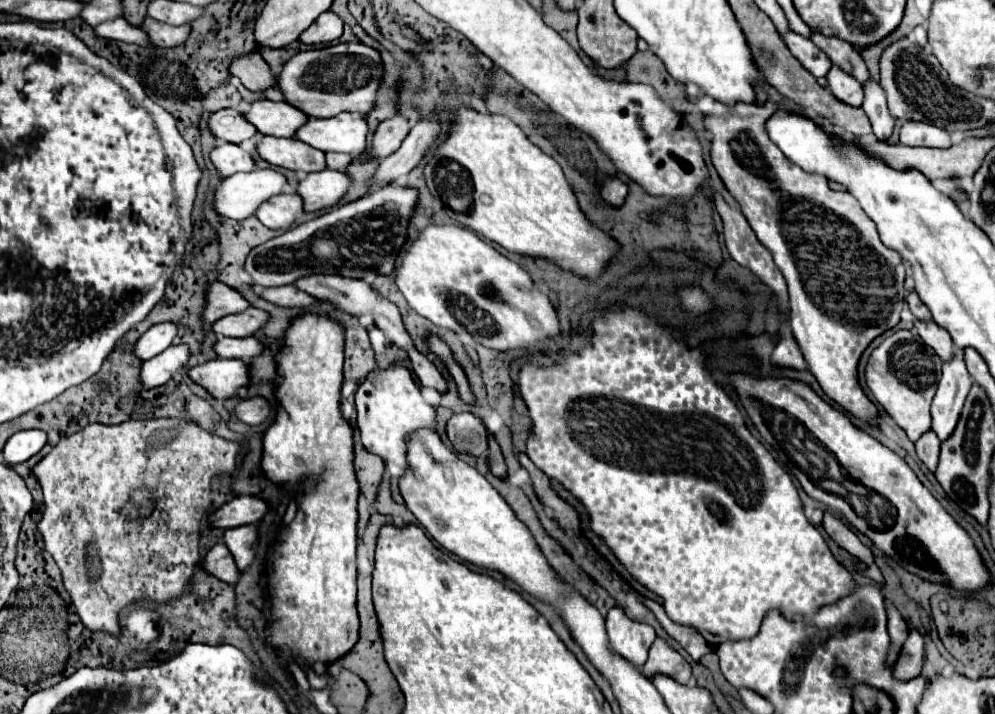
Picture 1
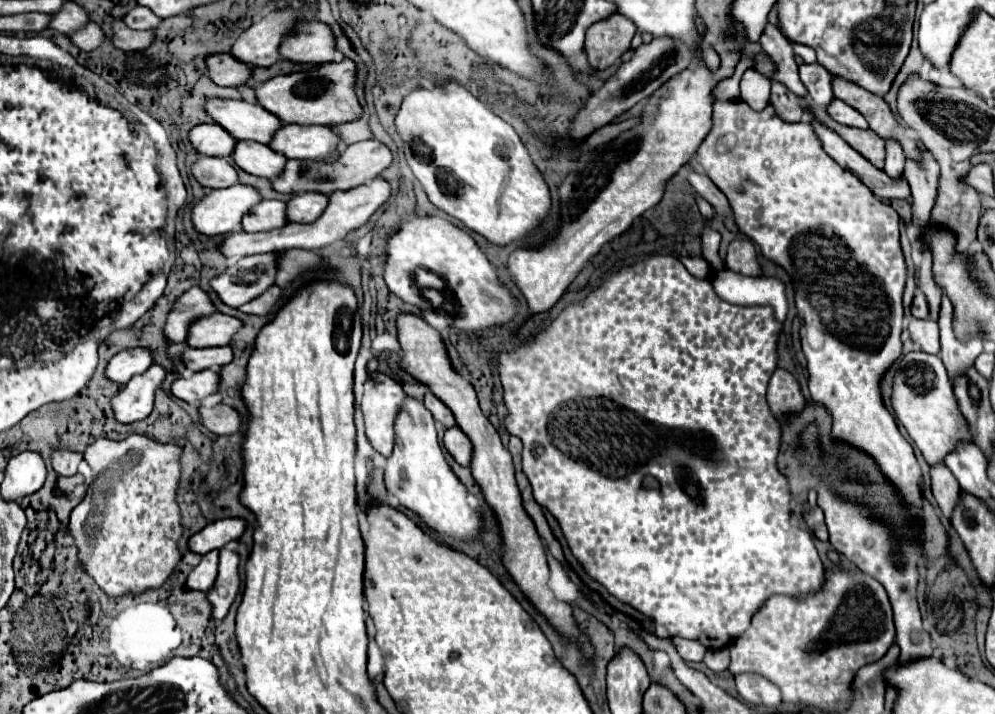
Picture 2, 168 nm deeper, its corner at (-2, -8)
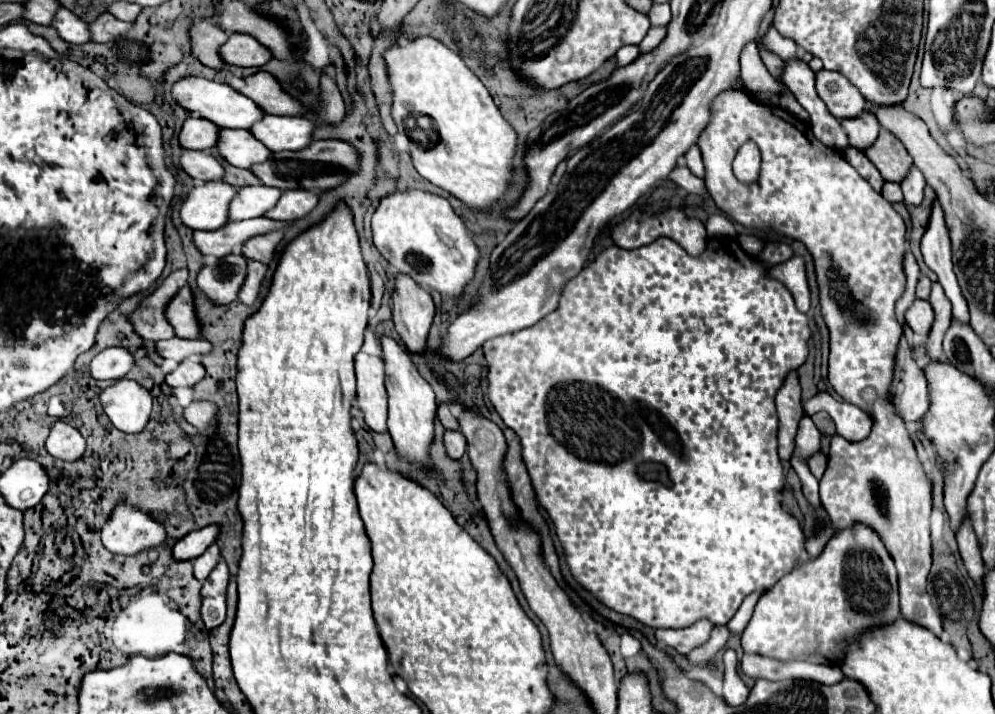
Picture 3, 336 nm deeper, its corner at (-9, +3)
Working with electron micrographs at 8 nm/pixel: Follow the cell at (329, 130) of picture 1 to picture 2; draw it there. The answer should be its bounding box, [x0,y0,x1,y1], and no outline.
[269,125,341,161]

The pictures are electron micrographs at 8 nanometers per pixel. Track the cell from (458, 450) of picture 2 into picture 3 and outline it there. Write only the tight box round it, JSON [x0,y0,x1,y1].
[444,430,466,460]

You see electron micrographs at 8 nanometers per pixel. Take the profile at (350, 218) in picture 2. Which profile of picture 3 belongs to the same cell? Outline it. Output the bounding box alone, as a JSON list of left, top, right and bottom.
[192,218,286,258]

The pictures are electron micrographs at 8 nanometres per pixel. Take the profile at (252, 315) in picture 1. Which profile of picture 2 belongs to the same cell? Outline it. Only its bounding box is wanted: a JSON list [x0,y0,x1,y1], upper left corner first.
[187,313,243,347]

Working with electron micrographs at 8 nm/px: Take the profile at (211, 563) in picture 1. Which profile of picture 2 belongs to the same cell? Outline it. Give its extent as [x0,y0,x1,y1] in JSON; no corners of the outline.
[187,551,219,593]

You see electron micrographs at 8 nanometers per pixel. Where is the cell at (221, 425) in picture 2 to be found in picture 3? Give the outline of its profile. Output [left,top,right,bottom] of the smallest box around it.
[184,402,216,430]

